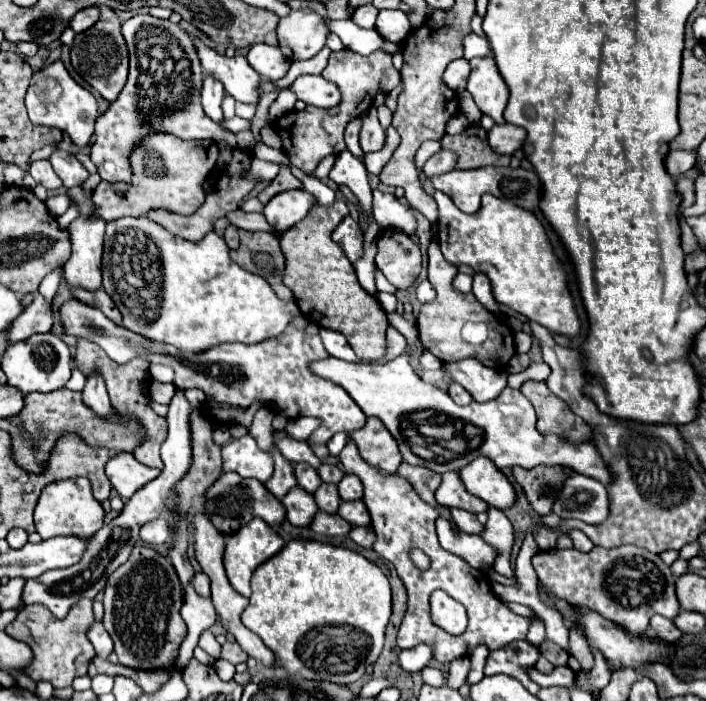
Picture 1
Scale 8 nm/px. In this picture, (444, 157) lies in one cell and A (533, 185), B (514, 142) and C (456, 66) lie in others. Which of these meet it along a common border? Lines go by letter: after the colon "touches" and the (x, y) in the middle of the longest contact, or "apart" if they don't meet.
A: touches (442, 174)
B: apart
C: apart

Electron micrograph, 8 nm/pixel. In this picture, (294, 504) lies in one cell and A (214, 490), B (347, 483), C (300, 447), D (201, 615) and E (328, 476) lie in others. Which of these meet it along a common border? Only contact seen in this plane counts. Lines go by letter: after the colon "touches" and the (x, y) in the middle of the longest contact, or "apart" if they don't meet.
A: touches (285, 509)
B: apart
C: apart
D: apart
E: apart

